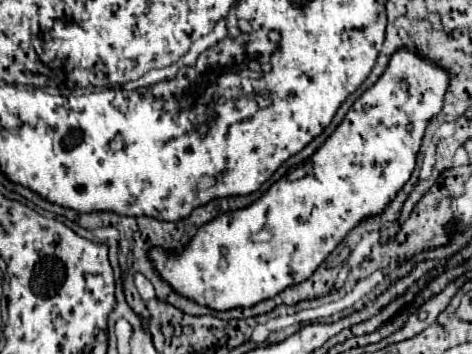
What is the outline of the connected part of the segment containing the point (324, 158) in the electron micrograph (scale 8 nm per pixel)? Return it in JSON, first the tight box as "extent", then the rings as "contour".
{"extent":[149,48,449,310],"contour":[[[401,48],[373,88],[363,92],[353,104],[355,114],[347,114],[327,142],[309,158],[313,172],[291,182],[279,180],[251,206],[217,216],[213,222],[199,228],[183,252],[163,252],[161,248],[153,248],[149,256],[157,272],[179,294],[211,310],[251,308],[261,300],[277,296],[289,286],[301,284],[357,224],[381,214],[409,182],[425,128],[429,120],[441,114],[447,84],[449,74],[443,68],[427,62],[413,50]]]}

